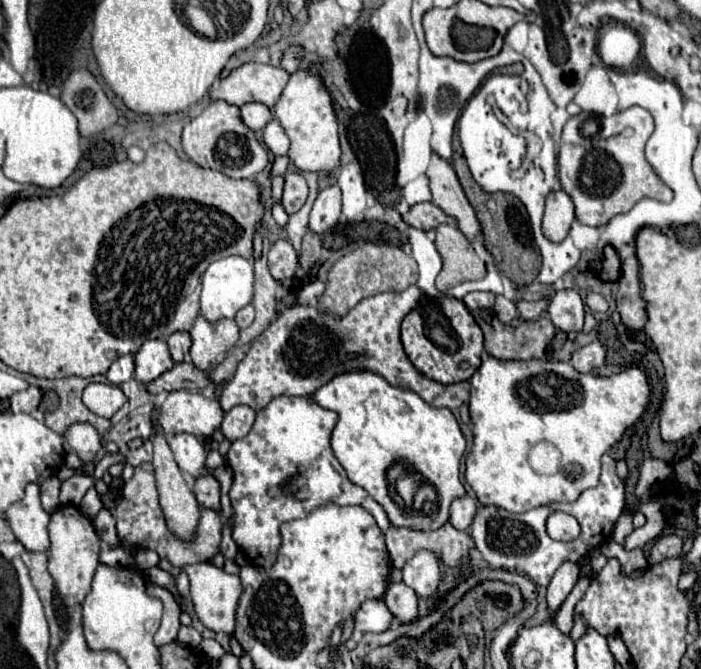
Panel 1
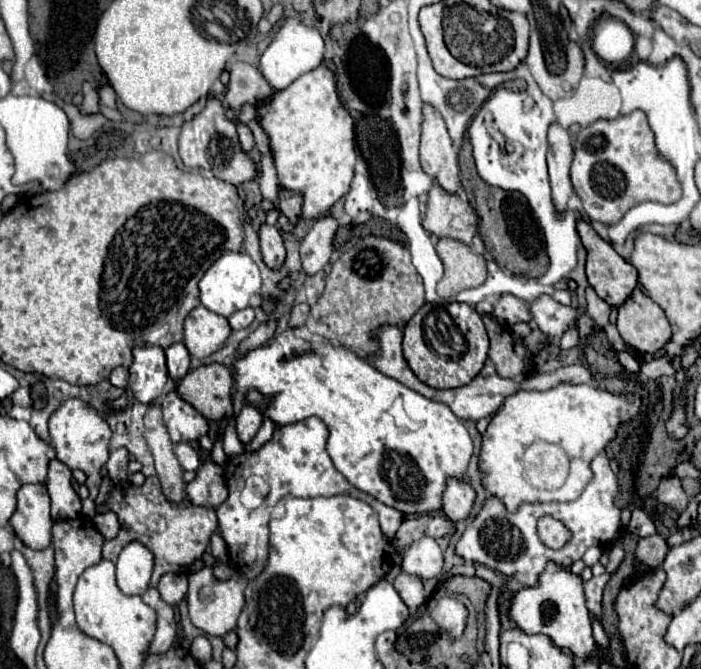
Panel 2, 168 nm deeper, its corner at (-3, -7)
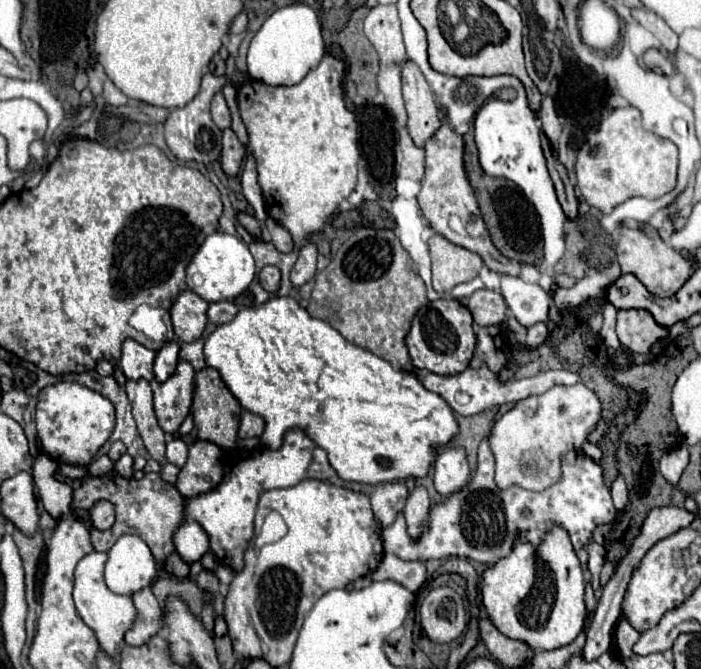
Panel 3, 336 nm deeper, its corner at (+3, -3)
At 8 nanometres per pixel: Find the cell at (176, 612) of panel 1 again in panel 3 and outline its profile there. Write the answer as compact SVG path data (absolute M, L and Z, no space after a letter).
M144 587L142 591L136 591L132 595L132 599L134 599L134 605L138 609L138 617L132 625L132 631L126 633L124 641L128 645L140 647L142 643L146 643L146 639L150 639L150 637L154 637L162 631L164 613L162 613L162 607L160 607L160 603L154 597L150 587Z

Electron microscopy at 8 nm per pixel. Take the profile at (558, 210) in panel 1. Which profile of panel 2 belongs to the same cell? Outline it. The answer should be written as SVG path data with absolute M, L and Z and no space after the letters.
M552 123L548 129L548 171L552 185L552 199L558 211L566 209L568 197L574 193L570 183L572 165L572 137L560 123Z

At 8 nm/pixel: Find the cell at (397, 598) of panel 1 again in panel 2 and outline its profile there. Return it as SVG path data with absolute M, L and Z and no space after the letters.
M400 571L398 577L394 579L394 587L410 611L416 611L426 601L422 579L418 575L410 575L410 573Z

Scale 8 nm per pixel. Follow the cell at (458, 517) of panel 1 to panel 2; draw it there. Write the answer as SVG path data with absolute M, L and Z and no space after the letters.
M450 477L446 481L446 489L442 495L442 509L452 521L466 519L470 515L474 497L476 497L476 493L474 493L470 481Z

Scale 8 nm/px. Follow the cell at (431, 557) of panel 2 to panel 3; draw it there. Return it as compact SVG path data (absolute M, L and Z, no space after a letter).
M416 487L408 495L406 507L404 507L408 535L412 539L418 539L418 535L422 535L422 527L426 527L426 515L430 515L430 499L428 499L428 493L426 493L424 487Z

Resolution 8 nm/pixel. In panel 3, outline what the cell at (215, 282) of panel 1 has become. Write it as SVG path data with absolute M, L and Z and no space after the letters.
M218 231L206 237L204 245L196 251L194 259L186 269L186 283L190 291L200 295L208 303L218 303L218 301L234 301L240 293L248 289L254 275L256 275L254 257L248 251L246 243L234 235Z

